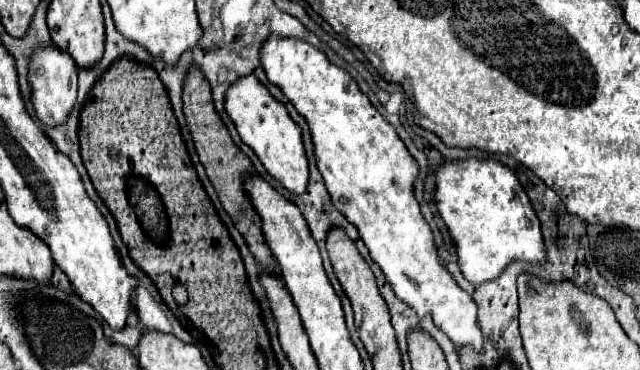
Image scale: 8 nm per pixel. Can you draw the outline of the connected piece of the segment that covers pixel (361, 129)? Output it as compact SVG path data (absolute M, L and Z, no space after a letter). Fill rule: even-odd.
M269 37L263 43L261 63L265 67L269 81L277 85L285 93L285 97L295 105L295 109L305 117L311 129L311 135L313 135L313 143L315 143L317 167L323 175L323 181L333 199L333 205L339 209L339 213L345 215L349 223L357 227L363 243L369 249L371 259L385 273L385 279L391 285L397 299L407 303L419 315L419 319L423 319L425 315L431 315L433 323L453 341L457 349L471 347L475 353L481 353L485 337L477 323L477 305L463 289L459 289L459 285L447 271L445 261L439 257L435 237L413 193L415 181L419 177L419 163L407 151L405 143L399 139L395 129L371 105L367 95L359 91L355 79L347 71L335 67L325 57L325 53L311 47L309 43L303 43L297 39Z

